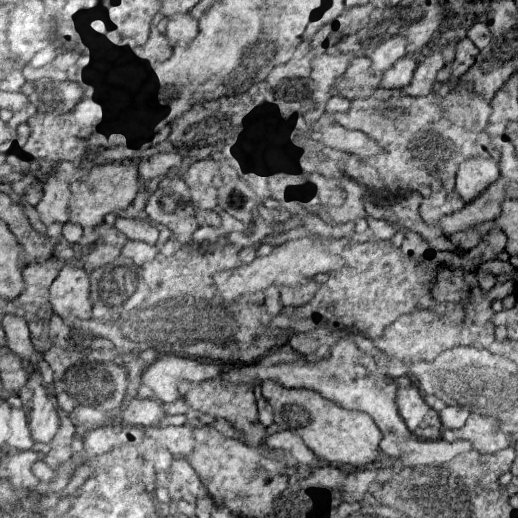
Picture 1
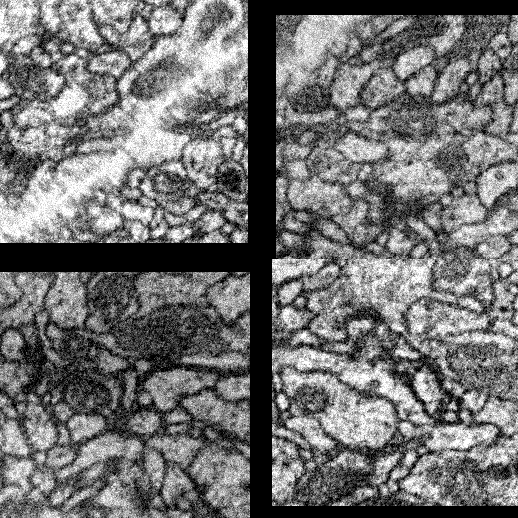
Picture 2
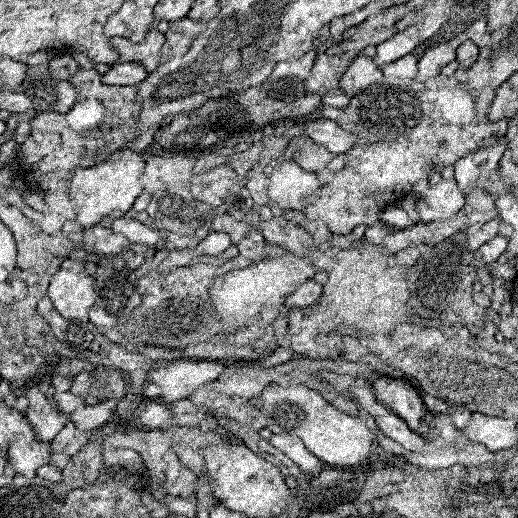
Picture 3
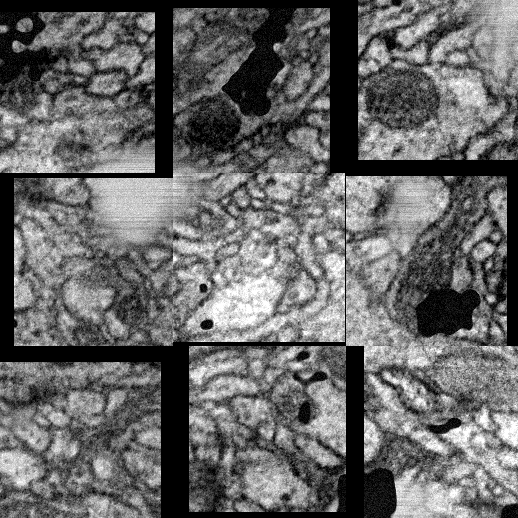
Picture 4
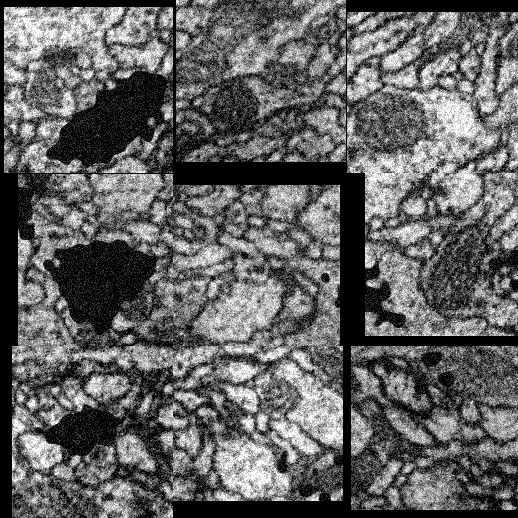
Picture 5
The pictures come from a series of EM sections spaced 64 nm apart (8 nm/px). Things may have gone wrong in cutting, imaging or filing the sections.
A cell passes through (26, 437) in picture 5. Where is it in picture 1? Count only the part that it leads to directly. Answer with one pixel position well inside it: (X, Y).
(16, 466)

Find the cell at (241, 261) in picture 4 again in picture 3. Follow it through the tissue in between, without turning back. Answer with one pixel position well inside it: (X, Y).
(251, 244)

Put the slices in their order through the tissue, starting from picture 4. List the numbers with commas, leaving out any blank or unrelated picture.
4, 5, 3, 2, 1

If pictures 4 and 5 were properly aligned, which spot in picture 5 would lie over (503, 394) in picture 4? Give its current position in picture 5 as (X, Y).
(490, 386)

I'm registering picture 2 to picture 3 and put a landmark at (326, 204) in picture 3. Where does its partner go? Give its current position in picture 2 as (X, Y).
(348, 215)

